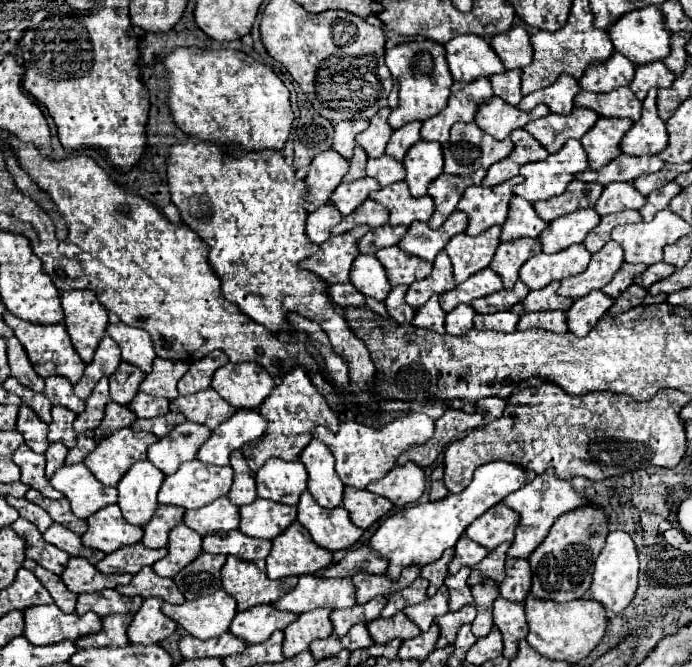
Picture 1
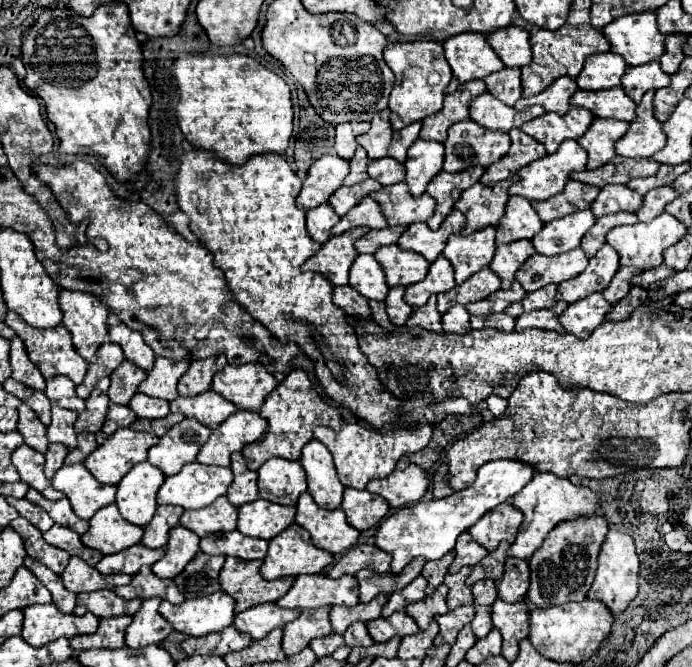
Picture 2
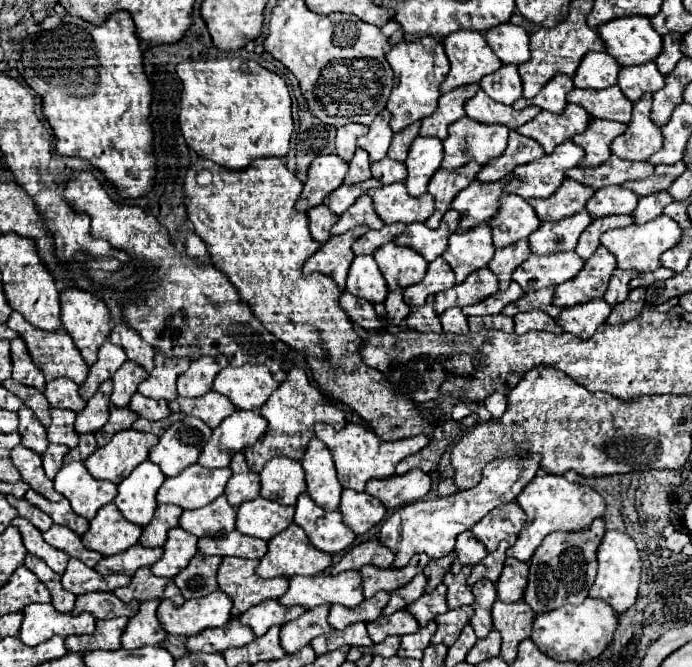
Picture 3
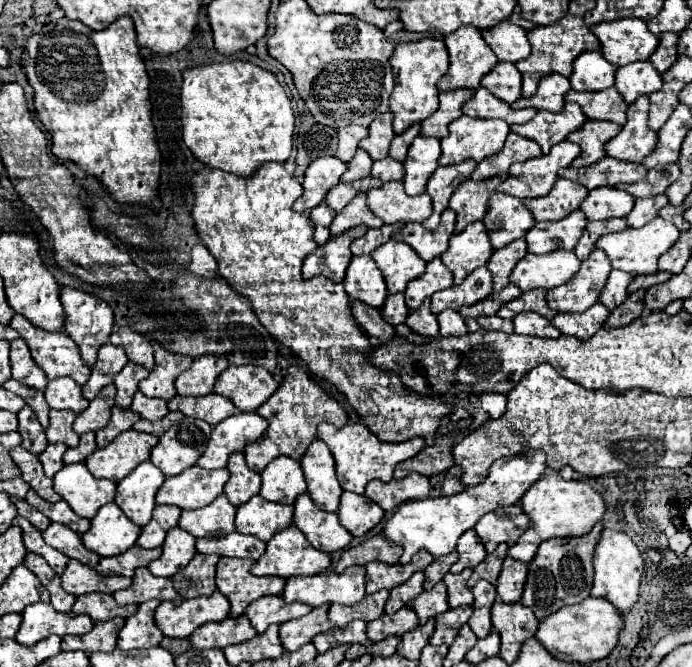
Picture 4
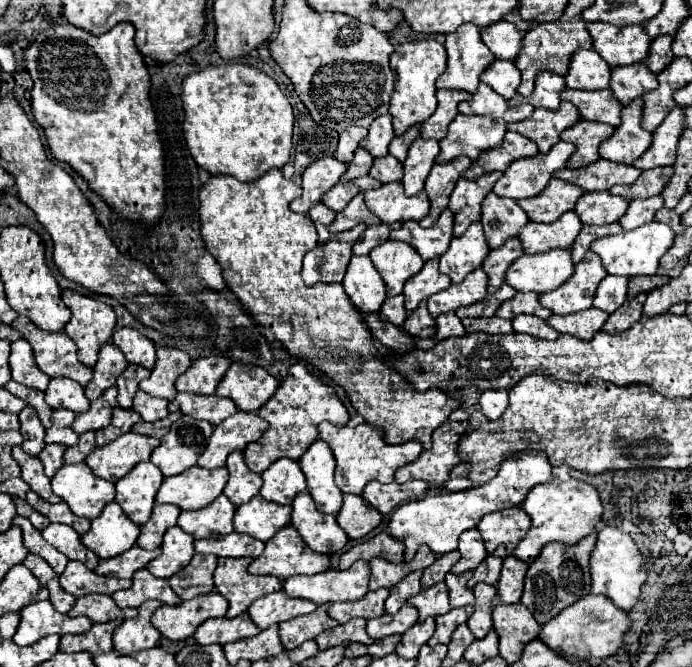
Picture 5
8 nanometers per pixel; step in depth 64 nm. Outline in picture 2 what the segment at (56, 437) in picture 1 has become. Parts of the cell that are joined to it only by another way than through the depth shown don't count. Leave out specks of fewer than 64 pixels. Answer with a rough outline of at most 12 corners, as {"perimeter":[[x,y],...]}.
{"perimeter":[[52,406],[48,442],[76,448],[76,412]]}

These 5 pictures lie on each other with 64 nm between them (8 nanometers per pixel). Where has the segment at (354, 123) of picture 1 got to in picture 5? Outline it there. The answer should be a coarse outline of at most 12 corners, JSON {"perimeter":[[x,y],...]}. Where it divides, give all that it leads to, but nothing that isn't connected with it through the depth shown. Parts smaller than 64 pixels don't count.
{"perimeter":[[350,126],[340,132],[336,158],[348,164],[366,136],[366,128]]}

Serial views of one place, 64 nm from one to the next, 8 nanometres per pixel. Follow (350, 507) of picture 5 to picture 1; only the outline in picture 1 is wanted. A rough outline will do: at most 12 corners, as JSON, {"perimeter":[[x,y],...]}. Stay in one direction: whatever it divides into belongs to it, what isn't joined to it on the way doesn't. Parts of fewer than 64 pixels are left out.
{"perimeter":[[344,488],[342,504],[362,530],[392,510],[368,490]]}

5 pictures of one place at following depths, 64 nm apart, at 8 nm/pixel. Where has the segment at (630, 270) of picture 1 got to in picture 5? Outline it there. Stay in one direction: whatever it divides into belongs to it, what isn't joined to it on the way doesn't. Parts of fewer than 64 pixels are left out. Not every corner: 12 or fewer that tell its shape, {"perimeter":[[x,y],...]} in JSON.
{"perimeter":[[606,276],[592,306],[612,314],[626,302],[628,278]]}

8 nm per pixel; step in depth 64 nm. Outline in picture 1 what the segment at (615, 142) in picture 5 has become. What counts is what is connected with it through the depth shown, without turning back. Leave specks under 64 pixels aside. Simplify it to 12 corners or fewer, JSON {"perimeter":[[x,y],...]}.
{"perimeter":[[658,88],[620,142],[628,156],[658,154],[668,132],[656,108]]}

